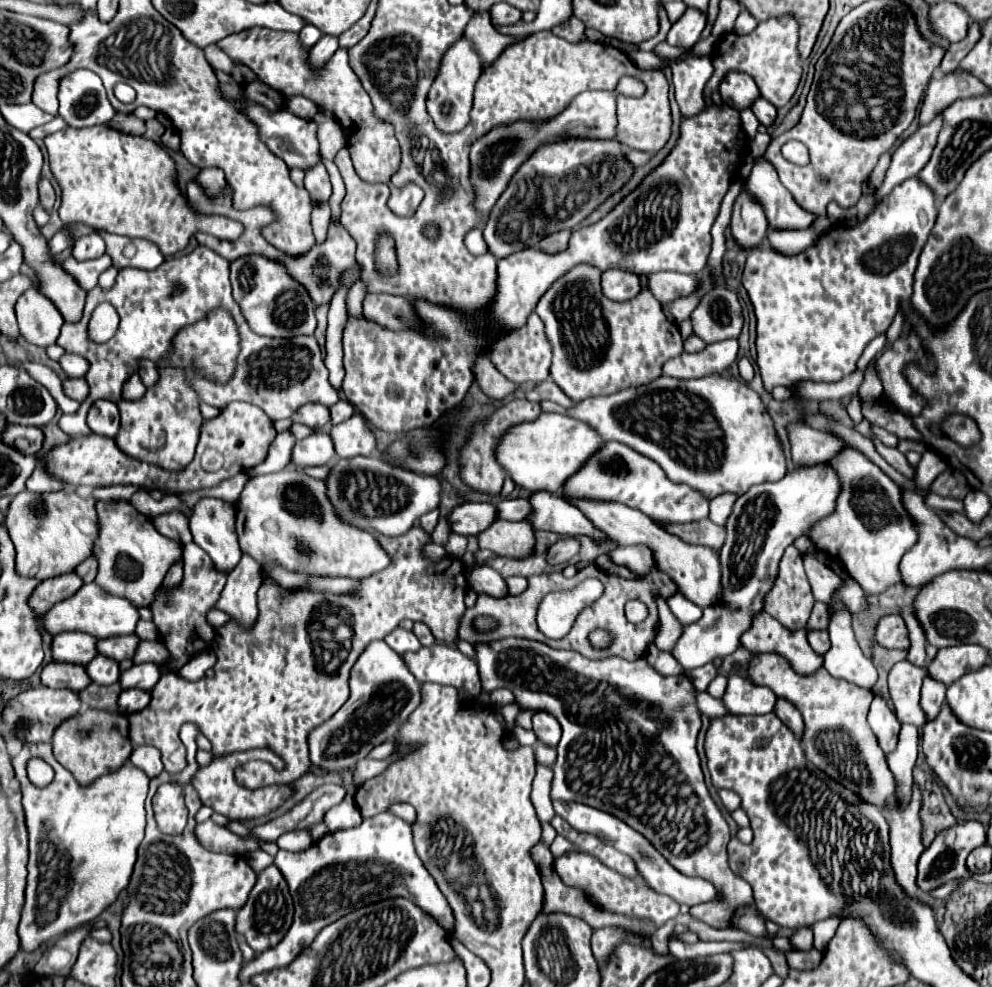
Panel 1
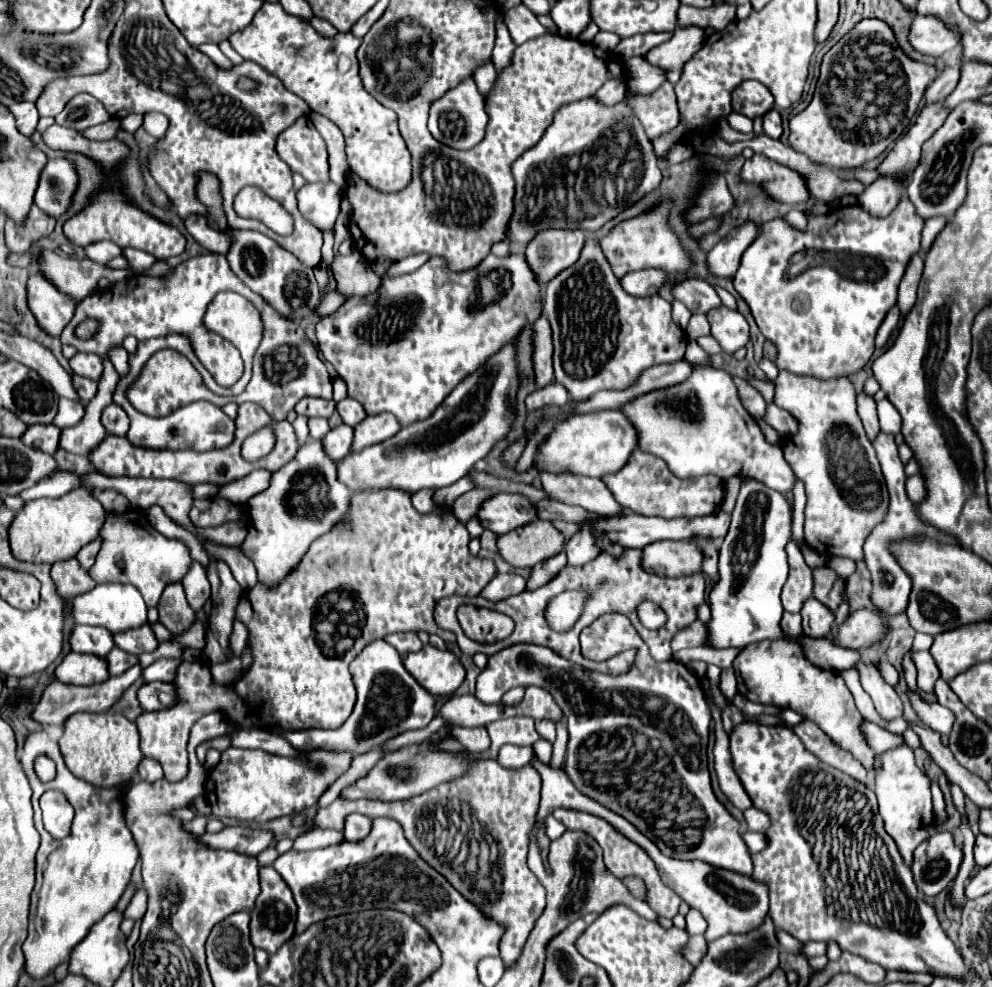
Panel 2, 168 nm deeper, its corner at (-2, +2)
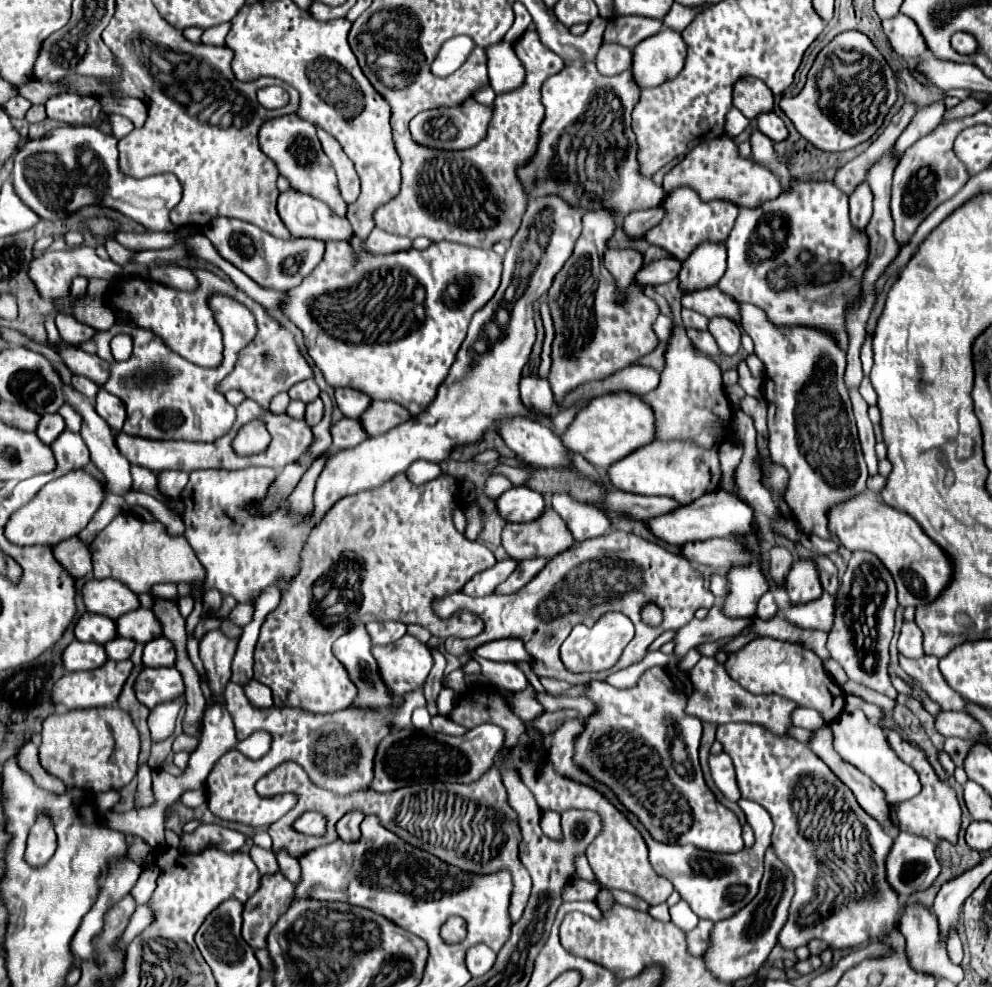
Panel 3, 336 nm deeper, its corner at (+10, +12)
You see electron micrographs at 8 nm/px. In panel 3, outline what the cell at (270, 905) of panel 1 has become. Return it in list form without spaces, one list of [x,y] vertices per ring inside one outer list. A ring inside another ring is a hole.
[[[280,872],[262,876],[260,890],[248,898],[242,912],[242,936],[252,948],[266,948],[266,936],[294,898],[294,884]]]

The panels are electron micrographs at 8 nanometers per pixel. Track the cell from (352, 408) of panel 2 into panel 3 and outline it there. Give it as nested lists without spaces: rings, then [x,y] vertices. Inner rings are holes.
[[[350,388],[336,390],[336,404],[346,418],[360,418],[368,410],[370,402],[372,398],[360,390],[350,390]]]

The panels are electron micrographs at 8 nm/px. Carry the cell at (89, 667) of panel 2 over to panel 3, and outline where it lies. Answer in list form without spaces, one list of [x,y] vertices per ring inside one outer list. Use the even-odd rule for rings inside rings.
[[[74,640],[62,654],[62,662],[64,662],[64,668],[68,672],[96,670],[106,660],[108,660],[108,656],[106,656],[104,646],[100,646],[100,644],[86,644],[86,642],[78,642],[78,640]]]

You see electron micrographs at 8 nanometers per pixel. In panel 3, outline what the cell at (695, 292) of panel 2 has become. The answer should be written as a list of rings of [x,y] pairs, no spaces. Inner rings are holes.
[[[716,286],[682,296],[682,308],[696,310],[696,312],[704,314],[706,318],[726,316],[732,322],[740,324],[740,306],[738,306],[738,302],[728,294],[722,294]]]

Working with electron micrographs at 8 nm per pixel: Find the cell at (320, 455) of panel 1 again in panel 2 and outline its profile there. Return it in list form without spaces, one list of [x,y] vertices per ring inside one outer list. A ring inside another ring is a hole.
[[[340,424],[338,428],[330,430],[324,438],[322,438],[322,446],[324,452],[330,460],[338,462],[342,460],[346,454],[350,454],[350,444],[352,444],[352,428],[346,424]]]

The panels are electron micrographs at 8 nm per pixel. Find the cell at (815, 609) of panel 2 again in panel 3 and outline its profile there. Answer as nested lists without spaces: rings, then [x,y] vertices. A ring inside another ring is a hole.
[[[798,558],[786,576],[786,592],[792,604],[812,602],[822,596],[822,584],[816,562],[810,558]]]

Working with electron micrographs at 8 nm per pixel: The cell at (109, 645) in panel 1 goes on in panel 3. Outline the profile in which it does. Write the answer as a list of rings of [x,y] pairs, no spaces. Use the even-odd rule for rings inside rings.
[[[138,608],[120,616],[116,620],[116,626],[118,626],[118,636],[130,638],[142,644],[150,642],[152,638],[162,636],[162,624],[154,616],[154,612],[146,608]]]

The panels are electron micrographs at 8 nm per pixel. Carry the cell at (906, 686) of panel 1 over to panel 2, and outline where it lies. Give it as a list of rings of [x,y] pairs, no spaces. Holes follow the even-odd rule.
[[[908,690],[908,700],[910,700],[910,704],[912,704],[912,708],[914,708],[916,716],[918,716],[918,720],[924,726],[932,728],[938,734],[948,734],[950,732],[950,728],[952,728],[952,712],[948,708],[940,706],[938,702],[924,700],[914,690]]]

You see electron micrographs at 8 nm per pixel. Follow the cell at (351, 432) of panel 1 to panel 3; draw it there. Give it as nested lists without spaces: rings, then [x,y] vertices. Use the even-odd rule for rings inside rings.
[[[374,400],[372,406],[368,408],[368,414],[364,414],[362,422],[364,422],[364,428],[368,430],[368,434],[380,436],[410,418],[412,418],[412,414],[404,406],[400,406],[396,402]]]

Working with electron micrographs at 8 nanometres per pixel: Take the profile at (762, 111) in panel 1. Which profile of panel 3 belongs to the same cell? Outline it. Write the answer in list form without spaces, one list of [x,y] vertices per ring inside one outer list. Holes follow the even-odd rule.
[[[774,112],[760,114],[760,118],[756,118],[756,122],[758,122],[760,132],[766,134],[772,142],[782,142],[788,138],[788,128],[784,126],[784,122]]]

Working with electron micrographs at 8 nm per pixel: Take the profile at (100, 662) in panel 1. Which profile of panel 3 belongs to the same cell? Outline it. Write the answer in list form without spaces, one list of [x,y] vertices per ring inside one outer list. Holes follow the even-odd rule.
[[[114,638],[110,640],[104,648],[106,648],[106,654],[108,654],[108,660],[128,660],[134,652],[134,646],[136,642],[128,640],[128,638]]]

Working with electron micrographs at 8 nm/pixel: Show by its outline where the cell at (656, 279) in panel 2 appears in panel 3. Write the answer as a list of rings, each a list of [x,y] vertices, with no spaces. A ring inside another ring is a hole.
[[[664,258],[664,260],[656,260],[648,266],[644,266],[642,270],[638,270],[638,284],[644,286],[654,286],[654,284],[666,284],[670,280],[674,280],[678,276],[682,268],[682,262],[676,258]]]

